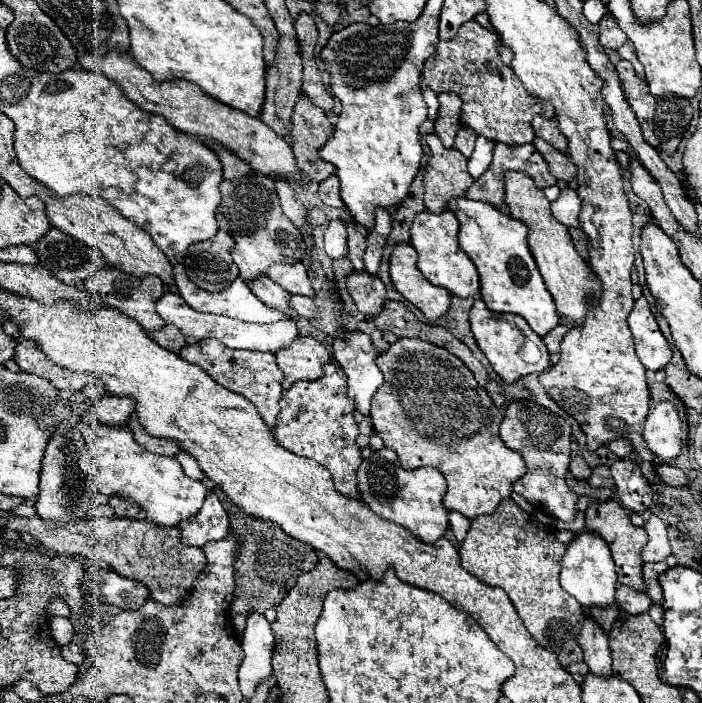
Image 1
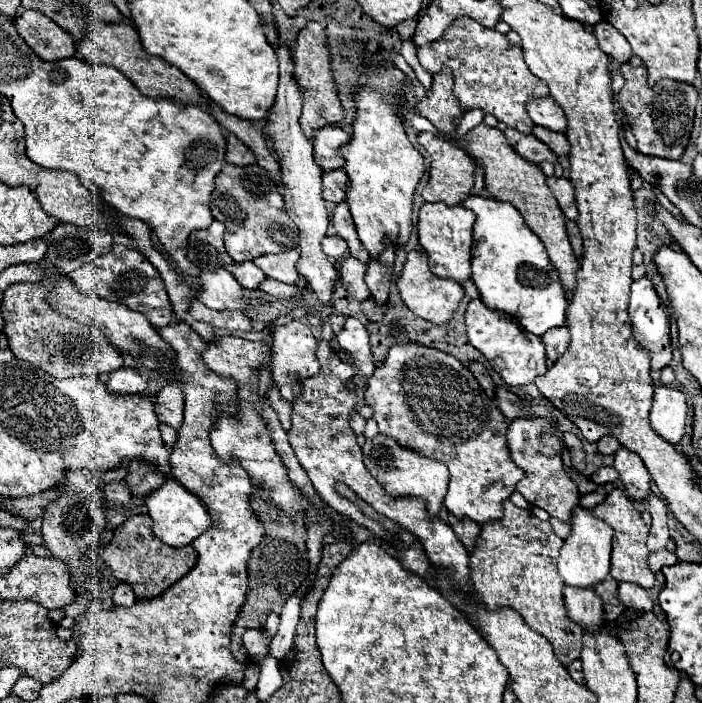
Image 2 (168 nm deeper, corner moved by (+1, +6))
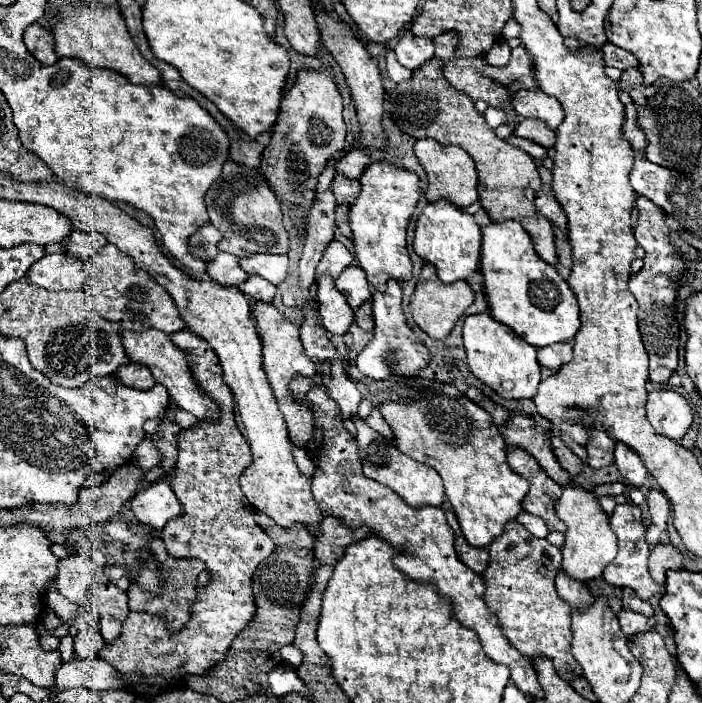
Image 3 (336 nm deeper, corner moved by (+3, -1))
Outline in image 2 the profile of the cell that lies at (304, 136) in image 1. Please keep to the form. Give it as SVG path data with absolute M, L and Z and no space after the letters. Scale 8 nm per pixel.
M322 128L314 138L314 160L322 170L336 170L344 166L340 148L352 138L350 132L342 128Z

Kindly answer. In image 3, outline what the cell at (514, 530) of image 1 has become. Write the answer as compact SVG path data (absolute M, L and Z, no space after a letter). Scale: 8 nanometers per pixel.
M516 519L506 523L506 529L488 547L490 563L482 579L486 585L484 601L496 615L498 627L504 637L526 657L546 655L552 659L556 673L564 681L572 681L582 675L580 665L570 653L572 629L570 629L570 607L556 595L554 579L560 571L562 553L550 545L548 539L538 539Z

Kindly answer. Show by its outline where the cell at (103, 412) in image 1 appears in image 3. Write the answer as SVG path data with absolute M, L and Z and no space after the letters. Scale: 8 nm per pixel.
M128 363L128 365L120 367L120 371L116 371L114 377L116 377L116 381L120 385L132 387L132 389L140 389L140 391L150 389L150 387L156 385L156 381L154 381L152 373L148 371L148 367L138 365L138 363Z

